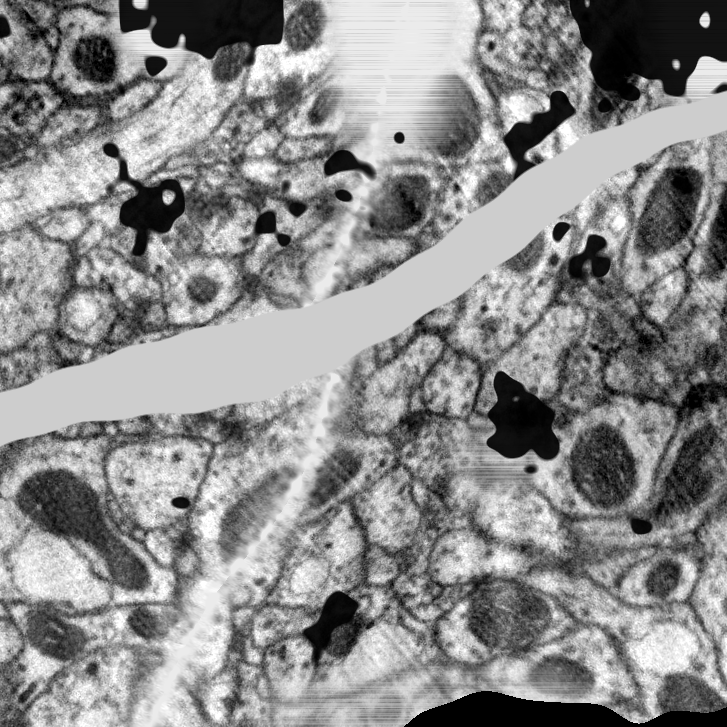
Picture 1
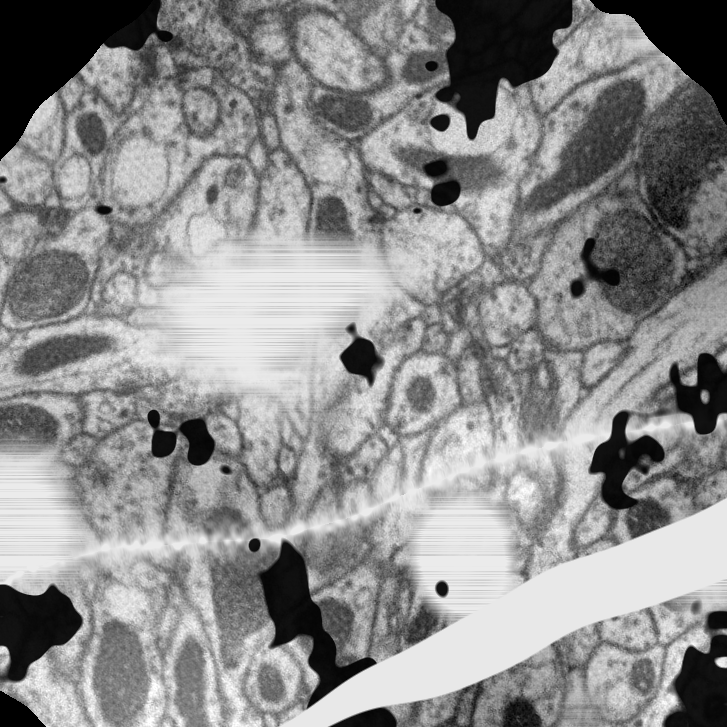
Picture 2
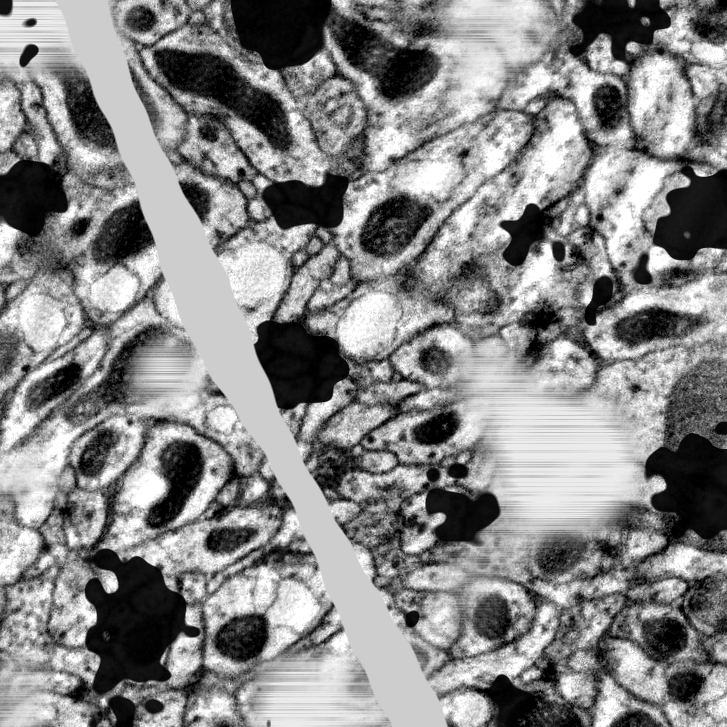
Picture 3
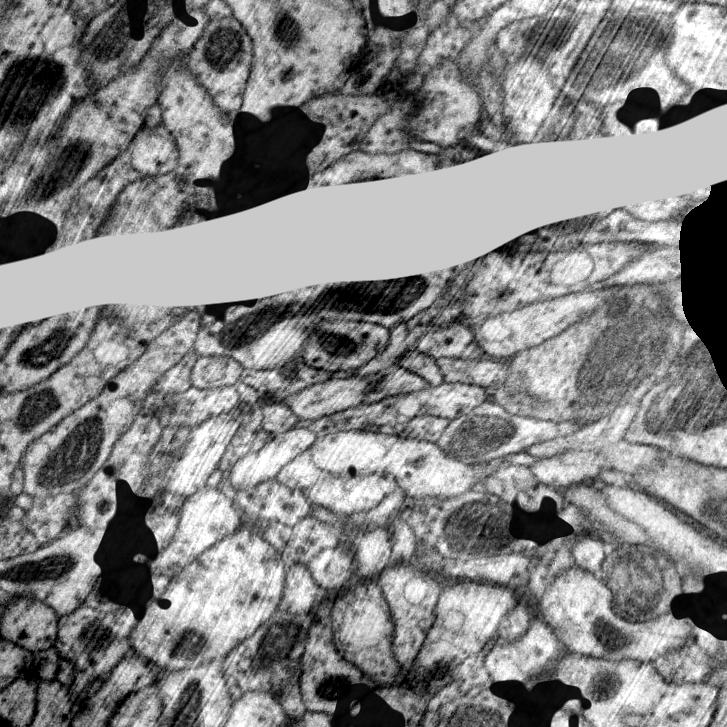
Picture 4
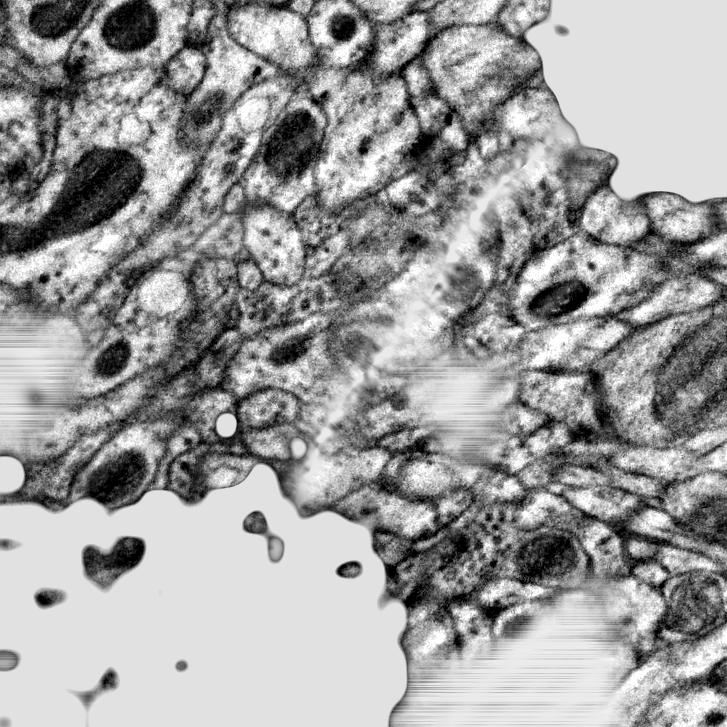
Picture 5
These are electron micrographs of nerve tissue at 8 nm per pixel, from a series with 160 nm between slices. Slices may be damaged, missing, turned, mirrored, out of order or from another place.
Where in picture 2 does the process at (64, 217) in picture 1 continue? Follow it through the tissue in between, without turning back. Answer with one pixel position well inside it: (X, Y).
(601, 358)

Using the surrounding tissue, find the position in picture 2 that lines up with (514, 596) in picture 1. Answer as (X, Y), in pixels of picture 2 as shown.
(50, 304)

